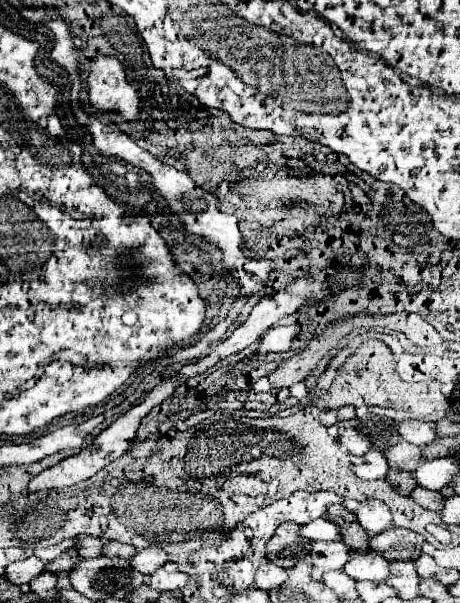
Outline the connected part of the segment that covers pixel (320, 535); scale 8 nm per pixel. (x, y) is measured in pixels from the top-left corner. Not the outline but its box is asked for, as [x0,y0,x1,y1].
[300,518,340,542]

